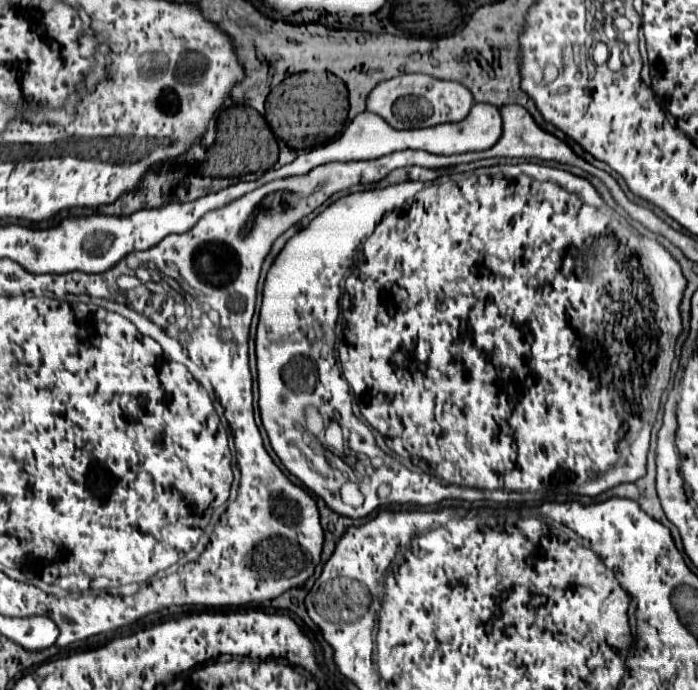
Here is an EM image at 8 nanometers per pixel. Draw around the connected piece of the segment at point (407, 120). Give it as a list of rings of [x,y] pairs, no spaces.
[[[402,74],[378,84],[368,96],[366,110],[382,116],[392,128],[430,128],[440,122],[460,122],[468,116],[474,96],[466,86],[452,80],[438,80],[424,74]]]

